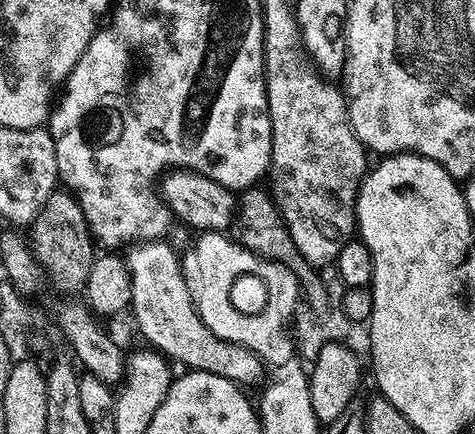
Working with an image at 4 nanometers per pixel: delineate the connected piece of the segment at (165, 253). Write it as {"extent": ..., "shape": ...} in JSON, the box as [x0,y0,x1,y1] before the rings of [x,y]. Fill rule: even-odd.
{"extent":[127,242,263,386],"shape":[[[141,242],[128,249],[127,263],[131,286],[133,287],[131,313],[133,312],[134,318],[137,319],[137,328],[141,331],[142,338],[149,343],[146,345],[152,346],[170,361],[176,362],[178,360],[179,363],[186,364],[184,366],[186,369],[206,372],[207,374],[219,374],[223,378],[242,386],[259,383],[261,380],[261,366],[263,367],[262,358],[245,345],[217,337],[201,321],[194,300],[188,292],[187,282],[184,280],[182,261],[178,254],[176,256],[173,253],[172,246],[165,243],[169,242]]]}

